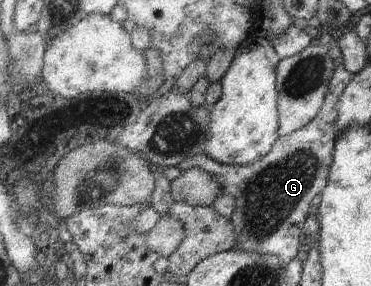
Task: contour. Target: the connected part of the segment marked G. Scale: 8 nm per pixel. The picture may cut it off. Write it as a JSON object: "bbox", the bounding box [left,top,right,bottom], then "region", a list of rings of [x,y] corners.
{"bbox":[178,64,353,265],"region":[[[338,64],[318,117],[293,134],[280,135],[273,150],[253,164],[229,166],[204,153],[188,158],[178,166],[181,172],[193,167],[210,172],[221,184],[224,193],[236,198],[237,209],[231,219],[237,235],[237,249],[262,255],[277,255],[284,265],[300,255],[302,223],[308,219],[308,212],[314,210],[314,197],[321,194],[328,185],[335,147],[340,136],[336,123],[341,95],[353,81],[353,76],[344,64]]]}

